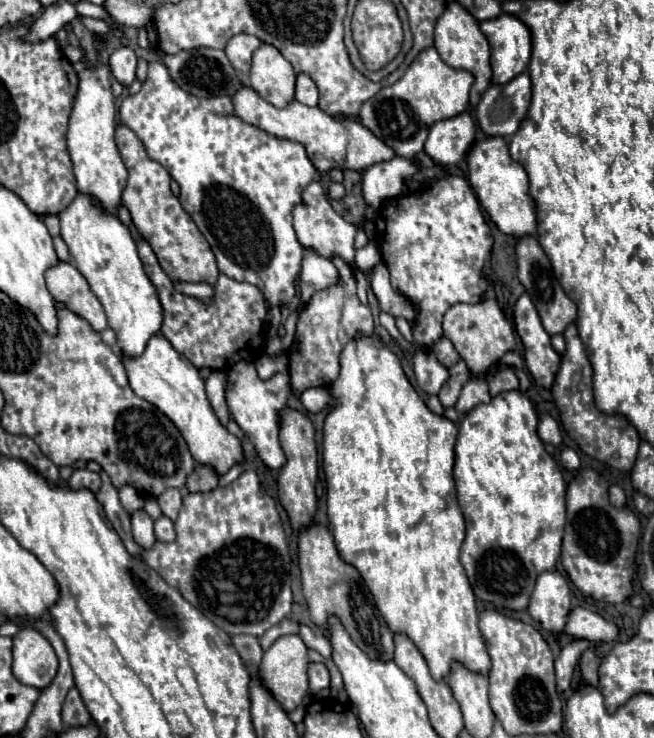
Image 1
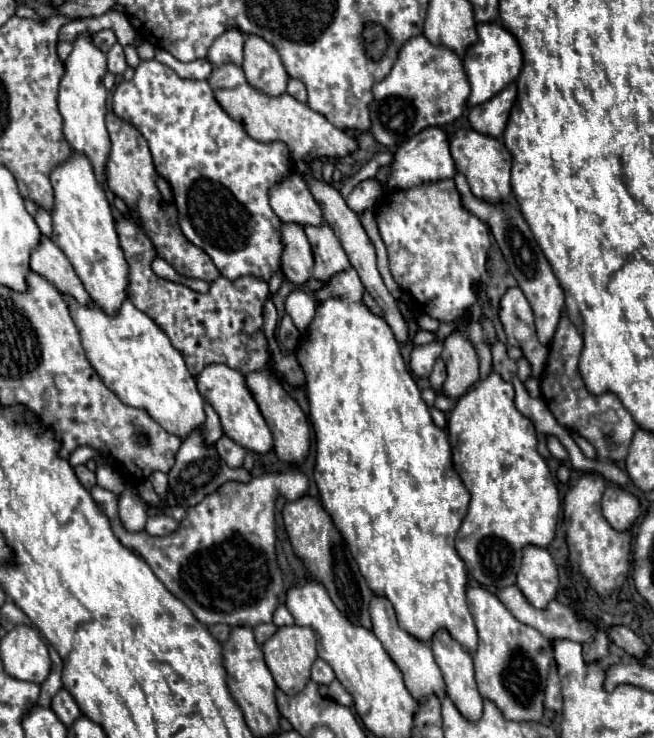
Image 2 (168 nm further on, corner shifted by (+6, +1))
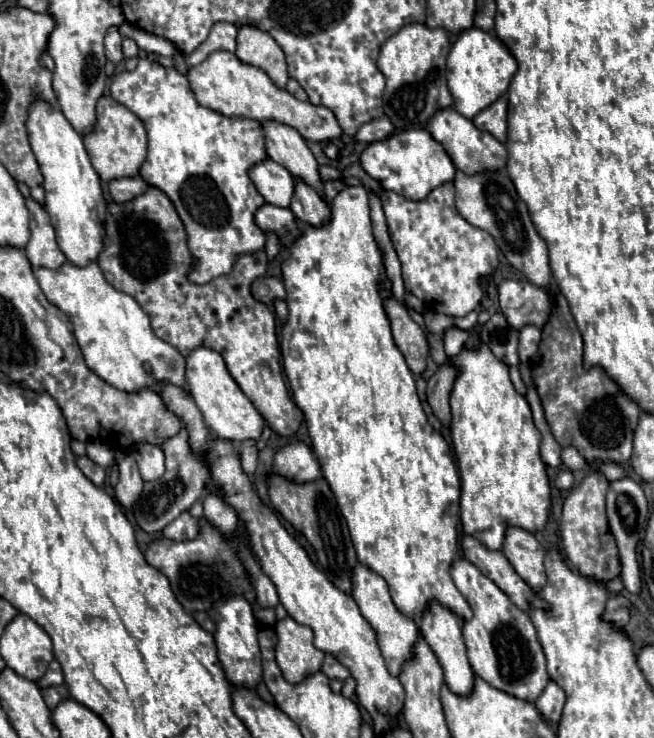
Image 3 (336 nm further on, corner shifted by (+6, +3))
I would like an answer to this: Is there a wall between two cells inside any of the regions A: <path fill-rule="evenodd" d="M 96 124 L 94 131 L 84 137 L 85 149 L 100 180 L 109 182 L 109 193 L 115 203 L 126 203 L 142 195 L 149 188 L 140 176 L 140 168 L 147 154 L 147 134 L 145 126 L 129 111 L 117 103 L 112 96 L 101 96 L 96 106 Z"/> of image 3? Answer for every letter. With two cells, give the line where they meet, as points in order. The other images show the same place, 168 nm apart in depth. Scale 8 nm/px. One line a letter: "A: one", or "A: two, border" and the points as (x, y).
A: two, border (139, 176), (113, 178), (109, 182)

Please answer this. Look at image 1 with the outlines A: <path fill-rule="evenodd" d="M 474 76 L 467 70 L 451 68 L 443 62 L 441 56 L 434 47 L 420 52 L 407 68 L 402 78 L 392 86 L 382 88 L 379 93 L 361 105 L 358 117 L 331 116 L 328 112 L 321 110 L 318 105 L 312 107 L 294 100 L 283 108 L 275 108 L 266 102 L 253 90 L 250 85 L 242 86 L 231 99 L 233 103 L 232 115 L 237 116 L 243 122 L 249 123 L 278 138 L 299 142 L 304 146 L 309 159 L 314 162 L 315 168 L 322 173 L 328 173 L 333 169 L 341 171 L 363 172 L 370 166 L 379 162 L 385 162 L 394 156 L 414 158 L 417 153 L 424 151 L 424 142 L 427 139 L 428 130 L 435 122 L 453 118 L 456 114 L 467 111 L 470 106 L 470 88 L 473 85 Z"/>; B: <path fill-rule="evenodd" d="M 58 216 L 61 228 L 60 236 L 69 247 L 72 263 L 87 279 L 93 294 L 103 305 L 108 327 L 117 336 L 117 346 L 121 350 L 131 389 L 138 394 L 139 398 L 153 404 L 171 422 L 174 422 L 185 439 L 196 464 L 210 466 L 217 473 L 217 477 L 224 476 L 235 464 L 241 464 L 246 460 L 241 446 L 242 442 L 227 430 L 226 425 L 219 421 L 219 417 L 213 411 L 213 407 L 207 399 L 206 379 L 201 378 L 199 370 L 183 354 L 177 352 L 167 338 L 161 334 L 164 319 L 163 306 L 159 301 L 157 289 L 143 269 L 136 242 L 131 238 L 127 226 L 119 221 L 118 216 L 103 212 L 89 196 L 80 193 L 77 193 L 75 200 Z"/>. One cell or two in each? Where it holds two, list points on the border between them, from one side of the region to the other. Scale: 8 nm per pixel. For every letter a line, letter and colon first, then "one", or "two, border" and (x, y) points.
A: two, border (357, 117), (377, 137), (396, 154)
B: two, border (160, 334), (154, 335), (138, 356), (122, 356)

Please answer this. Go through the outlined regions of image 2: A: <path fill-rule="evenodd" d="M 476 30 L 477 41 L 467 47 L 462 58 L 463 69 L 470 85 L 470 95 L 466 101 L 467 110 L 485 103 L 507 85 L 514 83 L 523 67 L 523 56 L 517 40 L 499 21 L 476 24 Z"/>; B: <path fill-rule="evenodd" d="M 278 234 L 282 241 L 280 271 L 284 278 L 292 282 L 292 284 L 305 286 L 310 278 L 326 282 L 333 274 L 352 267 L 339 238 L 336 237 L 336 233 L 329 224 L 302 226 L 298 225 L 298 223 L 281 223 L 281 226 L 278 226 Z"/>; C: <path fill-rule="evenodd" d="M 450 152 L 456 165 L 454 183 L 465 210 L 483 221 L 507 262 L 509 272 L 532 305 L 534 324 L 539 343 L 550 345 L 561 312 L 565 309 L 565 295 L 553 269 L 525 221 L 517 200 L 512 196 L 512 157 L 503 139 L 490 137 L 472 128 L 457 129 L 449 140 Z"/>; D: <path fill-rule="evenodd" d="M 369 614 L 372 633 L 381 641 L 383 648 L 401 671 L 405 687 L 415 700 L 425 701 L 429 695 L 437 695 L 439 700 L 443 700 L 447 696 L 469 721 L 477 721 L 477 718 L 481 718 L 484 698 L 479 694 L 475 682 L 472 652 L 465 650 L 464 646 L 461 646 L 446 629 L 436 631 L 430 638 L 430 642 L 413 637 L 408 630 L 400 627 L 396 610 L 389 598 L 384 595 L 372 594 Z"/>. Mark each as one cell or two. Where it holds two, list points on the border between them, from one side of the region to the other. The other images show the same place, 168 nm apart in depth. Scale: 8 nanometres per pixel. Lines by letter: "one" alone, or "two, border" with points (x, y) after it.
A: one
B: two, border (302, 226), (312, 251), (313, 263), (310, 273), (312, 277)
C: two, border (456, 172), (459, 172), (464, 177), (468, 187), (478, 197), (491, 199), (512, 197)
D: two, border (430, 642), (430, 649), (434, 656), (434, 661), (440, 670), (446, 695)

